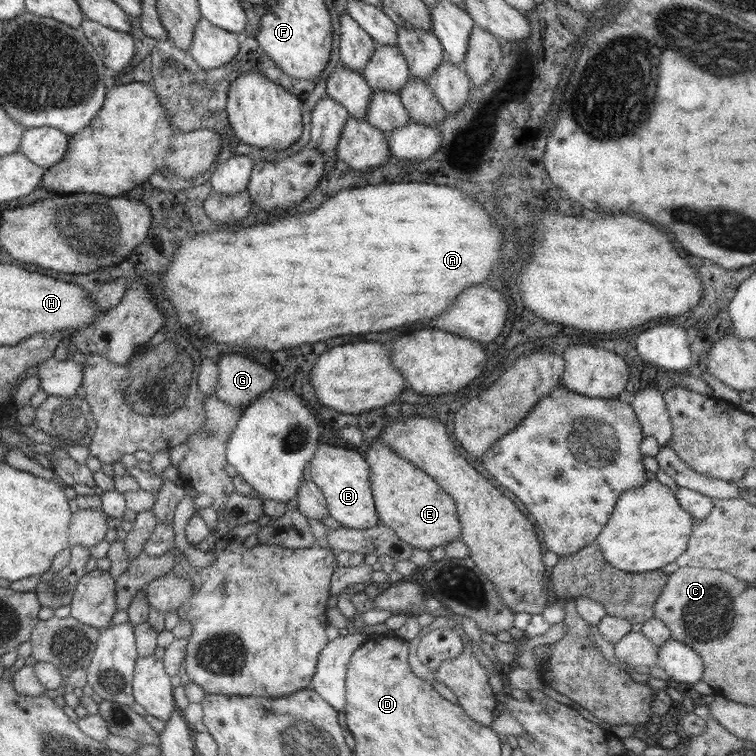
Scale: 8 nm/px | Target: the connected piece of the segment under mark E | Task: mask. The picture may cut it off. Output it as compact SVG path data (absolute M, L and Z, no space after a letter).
M372 438L365 460L372 471L370 482L379 522L394 529L400 540L422 550L445 547L452 539L461 536L457 506L452 496L444 492L429 474L398 456L390 445L380 438Z

